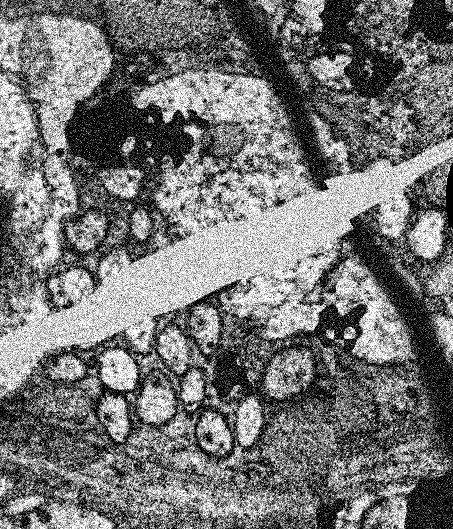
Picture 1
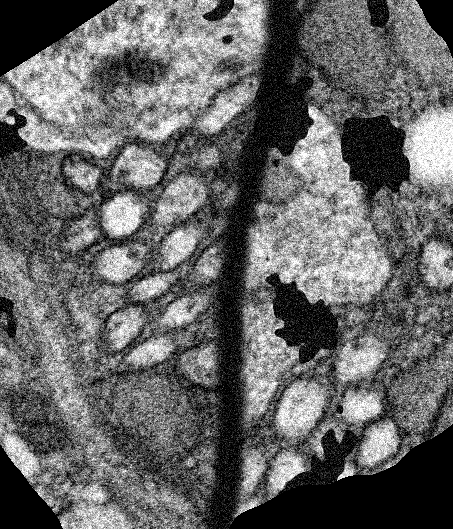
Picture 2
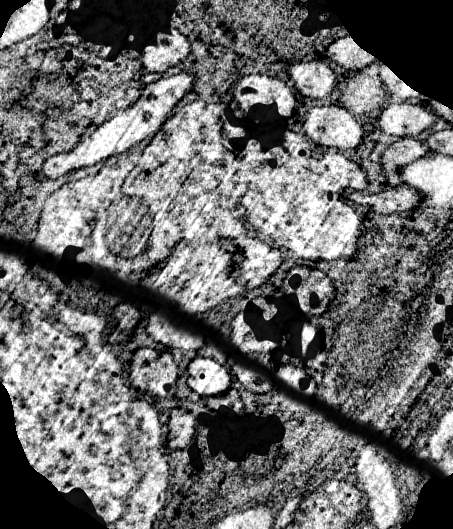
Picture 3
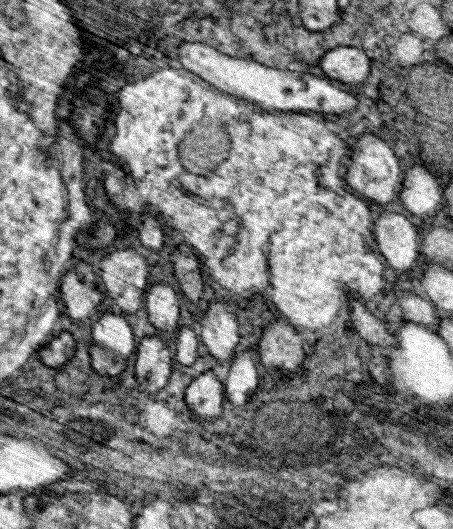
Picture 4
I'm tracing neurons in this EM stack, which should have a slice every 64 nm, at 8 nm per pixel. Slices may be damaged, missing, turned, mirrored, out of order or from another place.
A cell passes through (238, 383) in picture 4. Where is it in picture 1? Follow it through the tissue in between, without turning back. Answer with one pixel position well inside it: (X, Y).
(249, 419)

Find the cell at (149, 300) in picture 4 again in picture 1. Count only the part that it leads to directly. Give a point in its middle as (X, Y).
(172, 346)

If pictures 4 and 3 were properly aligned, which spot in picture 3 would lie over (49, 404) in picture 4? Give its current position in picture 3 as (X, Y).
(215, 470)

